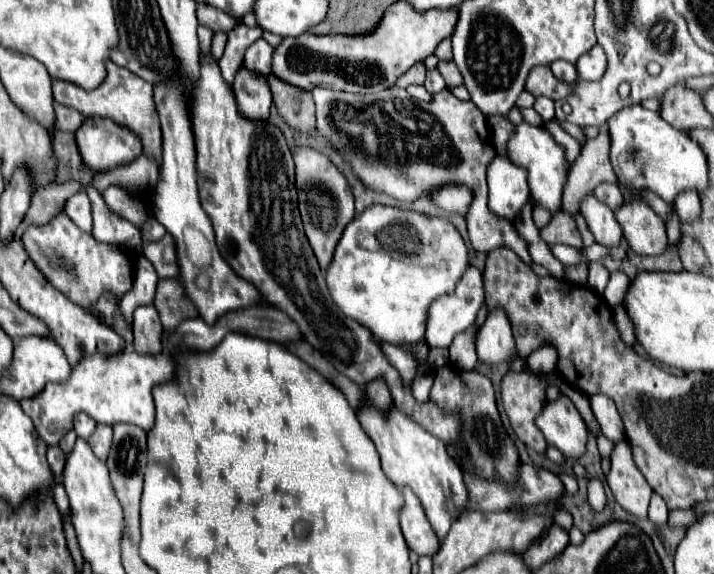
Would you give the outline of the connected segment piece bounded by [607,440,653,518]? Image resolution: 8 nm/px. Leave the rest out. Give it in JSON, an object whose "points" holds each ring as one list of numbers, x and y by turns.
{"points":[[619,440,615,444,607,484,615,496,615,502,621,508,625,508,637,518,647,518,647,508,653,490,643,478,643,474,637,470,627,440]]}

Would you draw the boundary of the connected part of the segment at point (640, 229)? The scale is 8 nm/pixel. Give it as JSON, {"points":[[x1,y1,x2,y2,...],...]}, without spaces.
{"points":[[619,206,615,216,625,232,625,240,635,252,655,256,667,248,665,224,651,206]]}

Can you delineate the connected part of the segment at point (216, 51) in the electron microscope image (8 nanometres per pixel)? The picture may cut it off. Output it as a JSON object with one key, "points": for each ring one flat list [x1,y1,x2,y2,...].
{"points":[[215,32,215,36,213,36,213,44,211,44,211,52,213,52,213,56,215,56,217,60,223,56,225,42,227,42,227,34,225,34,225,32]]}

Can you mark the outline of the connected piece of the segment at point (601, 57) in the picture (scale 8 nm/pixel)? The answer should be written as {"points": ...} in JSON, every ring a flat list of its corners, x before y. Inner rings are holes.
{"points":[[595,44,589,52,585,52,577,60,575,66,577,66,581,80,599,80,603,76,603,72,607,70,607,56,605,56,603,48,599,48,599,44]]}

